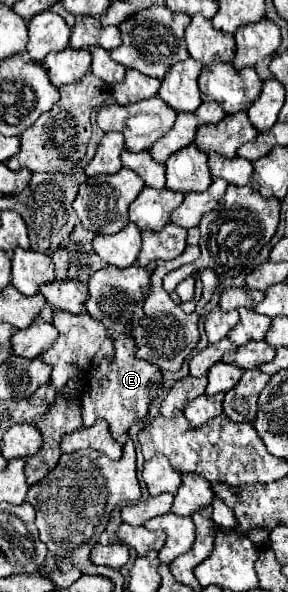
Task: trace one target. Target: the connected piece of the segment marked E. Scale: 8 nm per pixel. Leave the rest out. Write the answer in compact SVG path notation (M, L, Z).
M120 335L114 341L114 357L102 359L100 367L94 369L88 389L82 393L82 419L84 425L90 427L96 419L106 419L110 425L110 433L114 439L120 439L128 433L132 423L144 419L148 413L148 405L158 397L162 389L162 373L156 365L134 357L134 341L132 337Z

